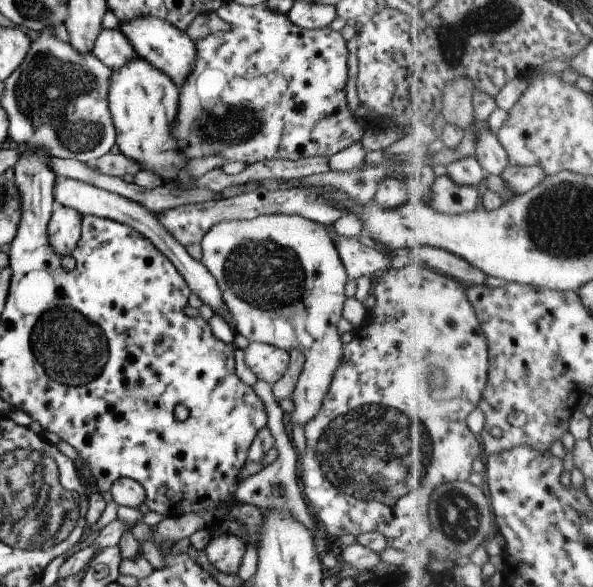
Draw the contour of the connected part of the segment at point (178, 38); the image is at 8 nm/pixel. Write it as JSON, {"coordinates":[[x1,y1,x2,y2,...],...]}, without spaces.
{"coordinates":[[141,16,129,20,128,23,119,22,117,29,130,41,137,57,162,71,167,79,177,86,178,91,182,88,196,59,194,41,185,32,179,32,176,27,169,25,165,20,151,16]]}

